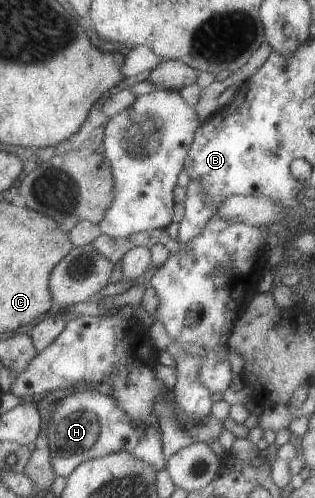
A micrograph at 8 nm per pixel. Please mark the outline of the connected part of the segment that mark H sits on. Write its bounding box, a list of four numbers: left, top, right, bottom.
[49,390,168,477]

